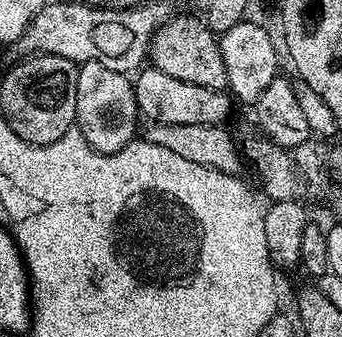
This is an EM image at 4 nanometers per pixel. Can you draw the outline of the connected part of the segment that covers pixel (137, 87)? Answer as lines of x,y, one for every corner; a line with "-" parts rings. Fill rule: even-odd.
153,68
139,69
133,84
138,109
145,117
147,114
150,122
216,126
225,123
227,121
225,118
230,114
232,98
226,90
200,88
200,84
176,80
176,76
168,76
168,72
160,72

